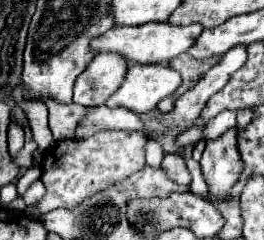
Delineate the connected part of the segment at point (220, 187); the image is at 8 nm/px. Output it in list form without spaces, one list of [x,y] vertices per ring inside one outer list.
[[[229,130],[217,140],[209,140],[201,158],[201,172],[209,186],[209,202],[227,202],[231,188],[241,176],[243,162],[237,150],[237,132]]]

